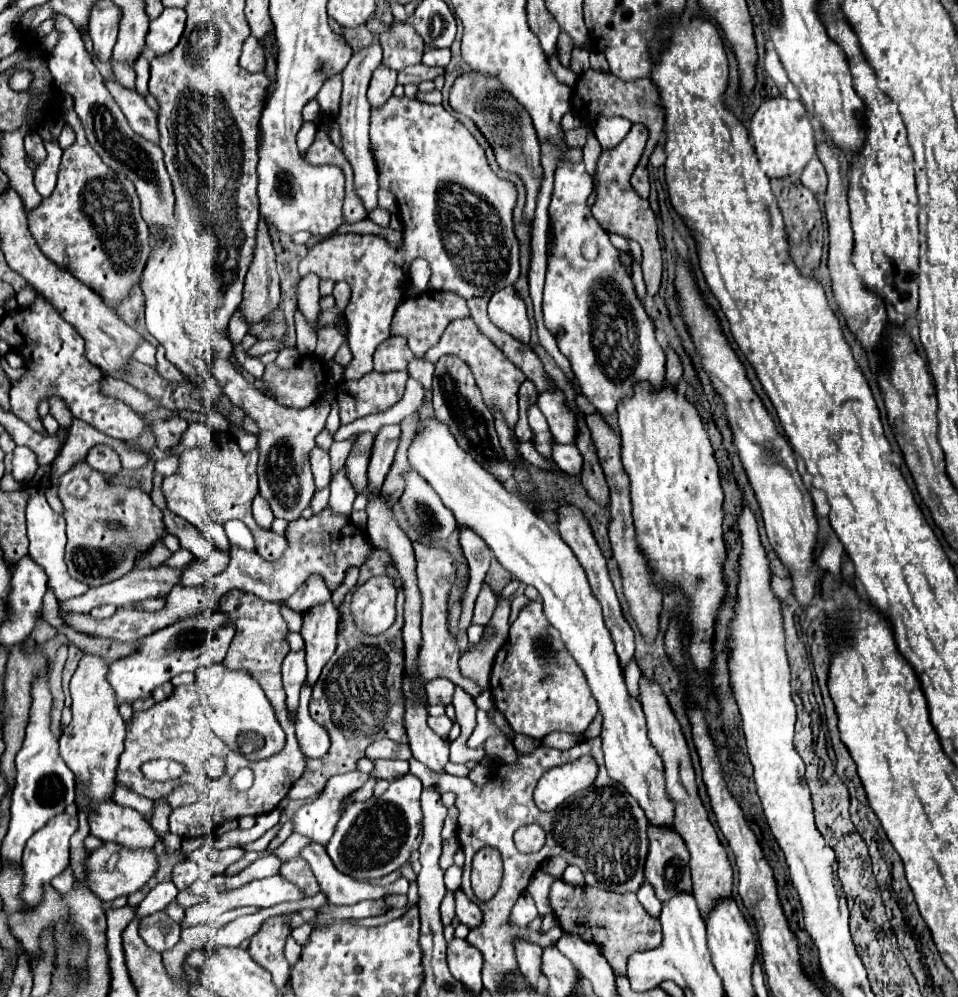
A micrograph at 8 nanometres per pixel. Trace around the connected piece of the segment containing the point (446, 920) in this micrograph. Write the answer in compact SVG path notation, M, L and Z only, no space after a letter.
M446 892L442 904L440 904L440 912L442 912L442 924L448 926L454 918L454 894L452 892Z

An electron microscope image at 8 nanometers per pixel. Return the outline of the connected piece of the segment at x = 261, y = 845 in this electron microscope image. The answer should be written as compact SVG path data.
M276 824L276 826L272 826L272 828L270 828L270 830L264 834L264 836L260 836L258 840L254 840L254 842L246 844L243 846L243 849L246 852L252 852L252 850L254 850L254 852L262 852L262 850L266 850L266 848L268 848L268 844L270 844L270 840L272 840L272 838L278 834L280 826L282 826L282 824Z

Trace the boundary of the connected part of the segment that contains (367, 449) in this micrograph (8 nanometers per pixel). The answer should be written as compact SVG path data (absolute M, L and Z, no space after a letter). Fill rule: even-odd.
M368 432L360 434L356 444L352 446L352 452L350 452L348 460L346 460L348 478L352 480L352 486L358 494L366 492L366 486L368 486L366 470L368 470L368 462L370 462L370 454L372 454L372 444L374 444L372 434L368 434Z

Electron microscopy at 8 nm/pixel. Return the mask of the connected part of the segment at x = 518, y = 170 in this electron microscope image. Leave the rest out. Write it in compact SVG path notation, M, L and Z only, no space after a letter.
M480 72L460 74L452 84L448 102L454 112L466 114L476 124L476 128L492 146L500 170L518 174L526 186L526 196L534 198L542 182L540 144L530 114L524 110L524 106L500 84L500 80L494 76L484 76Z

